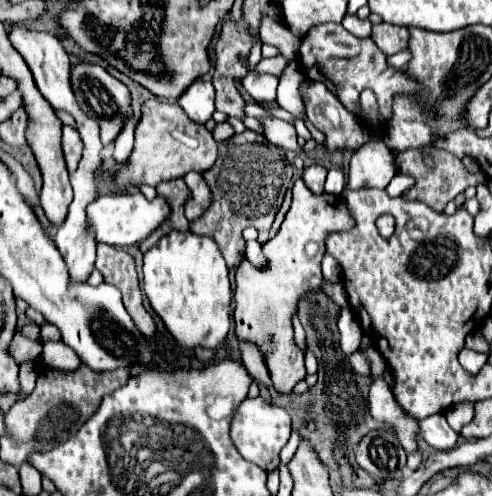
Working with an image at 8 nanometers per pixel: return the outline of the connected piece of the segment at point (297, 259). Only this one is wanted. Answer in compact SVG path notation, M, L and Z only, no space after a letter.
M301 179L295 181L293 187L293 203L285 221L275 237L263 243L263 253L267 257L267 265L263 269L253 267L247 259L237 267L237 291L235 291L235 335L239 343L253 343L263 353L269 377L277 391L291 391L305 375L303 353L297 349L293 341L293 325L291 315L297 311L297 301L309 291L321 291L323 275L321 275L321 259L325 255L325 237L335 231L349 231L355 227L349 211L345 211L345 201L337 195L315 195L311 193Z

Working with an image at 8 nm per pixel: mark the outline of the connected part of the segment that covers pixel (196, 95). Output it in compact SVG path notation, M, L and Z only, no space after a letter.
M197 79L177 103L195 123L207 123L215 113L215 89L209 81Z

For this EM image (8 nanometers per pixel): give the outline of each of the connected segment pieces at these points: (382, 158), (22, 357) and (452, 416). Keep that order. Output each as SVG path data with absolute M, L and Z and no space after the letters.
M373 139L355 149L349 164L347 188L385 189L393 177L395 167L389 147L381 139Z
M17 331L15 337L13 337L11 349L13 349L13 357L17 357L17 361L23 363L27 359L37 359L41 355L41 351L43 351L43 343L31 341L31 339L27 339L25 335L21 335Z
M469 403L453 405L453 407L449 407L449 409L445 411L445 417L447 417L451 429L453 429L455 433L459 433L461 427L467 425L467 423L473 419L473 405L469 405Z

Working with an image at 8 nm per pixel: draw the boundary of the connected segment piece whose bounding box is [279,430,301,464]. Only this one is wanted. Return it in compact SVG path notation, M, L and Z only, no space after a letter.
M292 430L290 440L287 442L285 447L283 447L282 451L279 454L280 464L283 463L283 461L288 464L288 462L296 452L300 439L300 435L296 431Z

